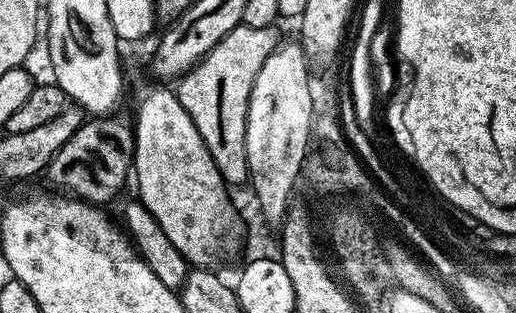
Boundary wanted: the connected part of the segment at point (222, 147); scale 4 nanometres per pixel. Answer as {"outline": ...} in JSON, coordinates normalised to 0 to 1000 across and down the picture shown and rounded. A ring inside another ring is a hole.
{"outline":[[[471,77],[453,86],[434,125],[355,249],[339,265],[337,284],[353,345],[376,383],[376,409],[391,435],[407,498],[415,498],[415,524],[422,524],[422,550],[444,597],[475,591],[481,581],[481,514],[477,511],[477,383],[481,380],[481,323],[492,281],[492,256],[500,256],[500,230],[508,230],[508,204],[527,176],[547,131],[535,83],[516,89],[484,89]]]}

